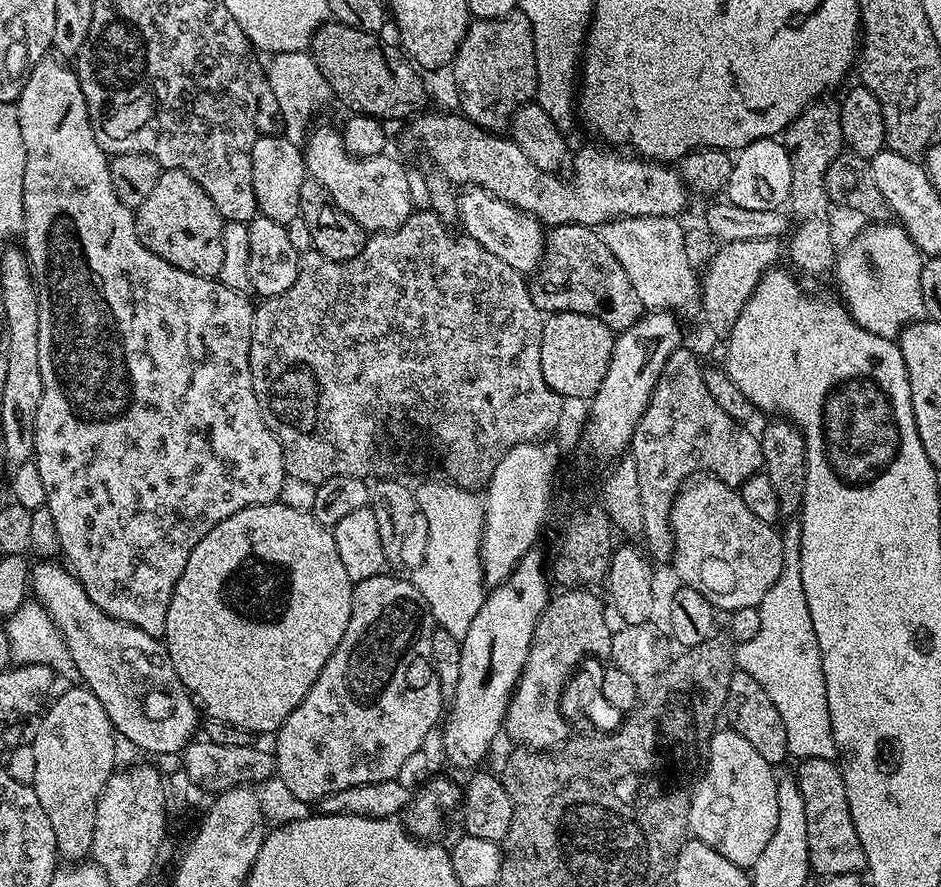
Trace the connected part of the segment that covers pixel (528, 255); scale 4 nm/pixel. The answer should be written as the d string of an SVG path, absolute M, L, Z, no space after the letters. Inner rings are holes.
M479 190L465 192L468 193L459 197L459 223L464 224L463 231L466 235L486 246L486 250L490 250L492 254L498 254L502 262L514 266L514 270L518 270L521 274L528 274L539 268L540 261L544 259L546 235L540 221L525 212L519 212L514 206L502 202L489 192Z

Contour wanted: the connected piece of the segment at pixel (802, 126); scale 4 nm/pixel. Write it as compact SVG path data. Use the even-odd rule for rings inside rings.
M828 98L813 100L784 129L782 143L792 167L791 211L801 216L801 220L795 221L790 232L792 241L788 244L788 256L804 272L824 272L827 268L829 271L838 255L838 245L832 241L832 224L828 221L827 208L830 208L830 201L826 175L829 165L841 155L845 143L839 107L835 103L831 104Z

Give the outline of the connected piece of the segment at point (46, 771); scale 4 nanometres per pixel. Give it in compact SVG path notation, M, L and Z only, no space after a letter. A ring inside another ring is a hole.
M72 686L69 692L62 693L54 702L54 704L41 715L42 720L39 722L33 738L30 738L32 749L37 760L36 768L34 769L34 782L32 783L32 789L38 797L38 802L41 803L42 808L46 810L47 817L50 818L50 824L54 827L54 838L56 842L57 853L61 856L68 856L74 858L73 860L80 860L87 857L91 853L93 842L93 828L96 825L96 802L100 795L100 792L105 786L105 782L109 780L116 768L116 760L114 756L114 740L113 736L116 733L112 727L112 723L109 720L109 716L106 714L106 710L103 709L101 702L97 696L93 694L86 686L79 686L80 688L74 688L78 686Z

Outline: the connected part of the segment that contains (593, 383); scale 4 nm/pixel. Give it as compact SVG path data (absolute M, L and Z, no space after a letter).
M556 312L544 319L542 332L542 374L546 384L562 398L594 396L609 368L612 357L613 329L605 326L592 315L577 312Z

